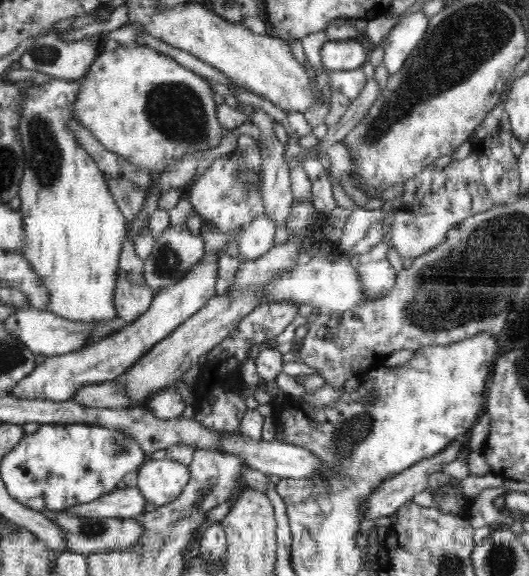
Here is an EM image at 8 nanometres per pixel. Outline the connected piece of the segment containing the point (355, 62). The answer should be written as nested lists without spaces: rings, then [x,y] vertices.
[[[355,39],[344,41],[327,41],[322,46],[321,60],[330,71],[361,68],[366,61],[368,51]]]

